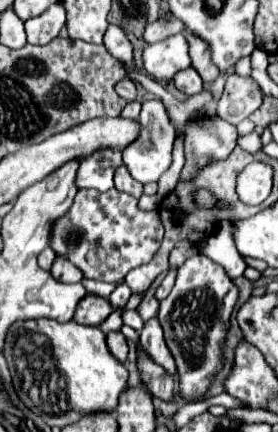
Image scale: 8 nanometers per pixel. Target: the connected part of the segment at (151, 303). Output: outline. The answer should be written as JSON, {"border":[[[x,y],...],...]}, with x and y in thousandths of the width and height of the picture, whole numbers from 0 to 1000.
{"border":[[[576,637],[576,641],[547,655],[554,664],[525,678],[525,688],[511,692],[511,701],[504,701],[504,706],[496,706],[496,715],[489,715],[489,720],[496,720],[496,729],[511,734],[511,743],[518,743],[518,748],[525,748],[525,738],[540,738],[540,734],[554,734],[554,729],[568,725],[568,697],[554,692],[554,669],[576,660],[576,650],[583,650],[583,646],[590,646],[590,637]]]}

